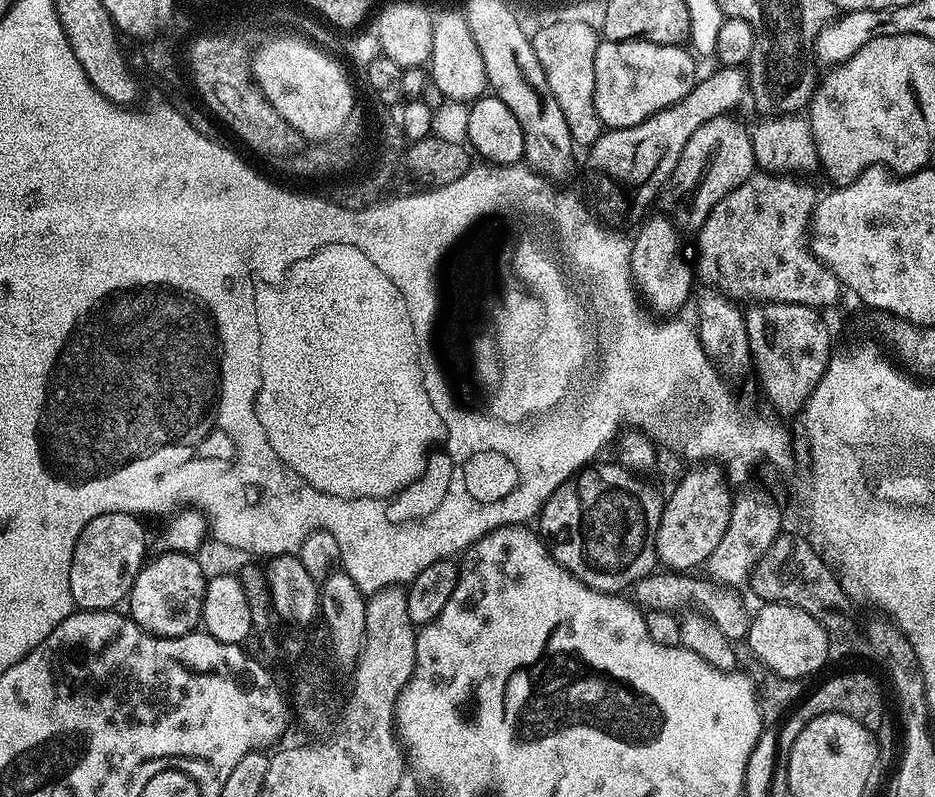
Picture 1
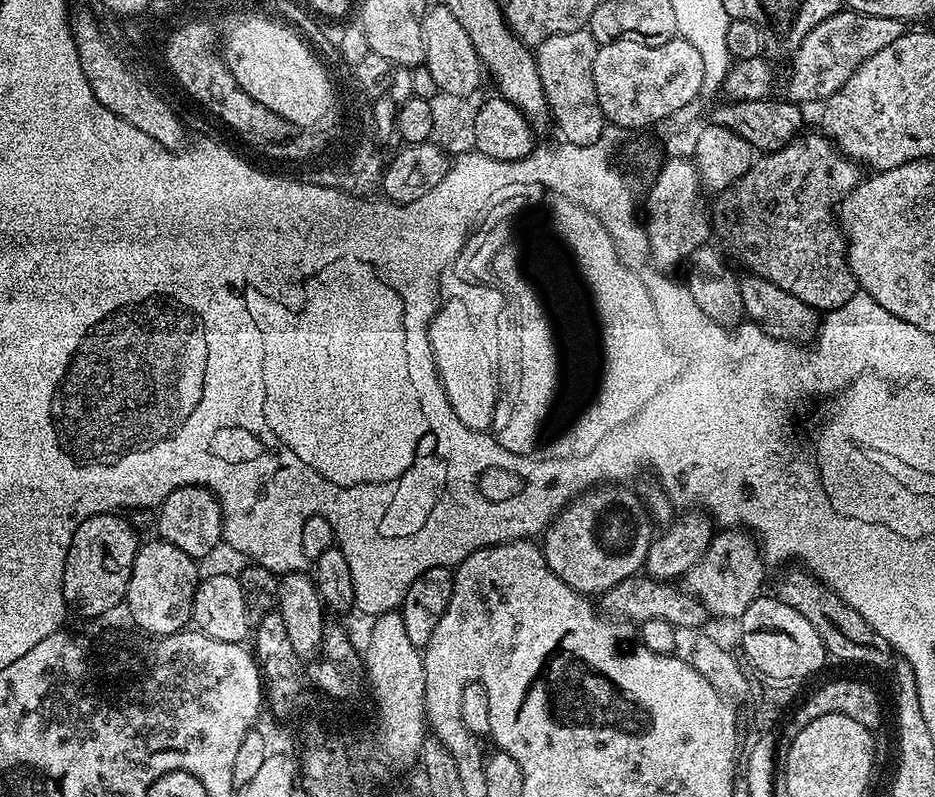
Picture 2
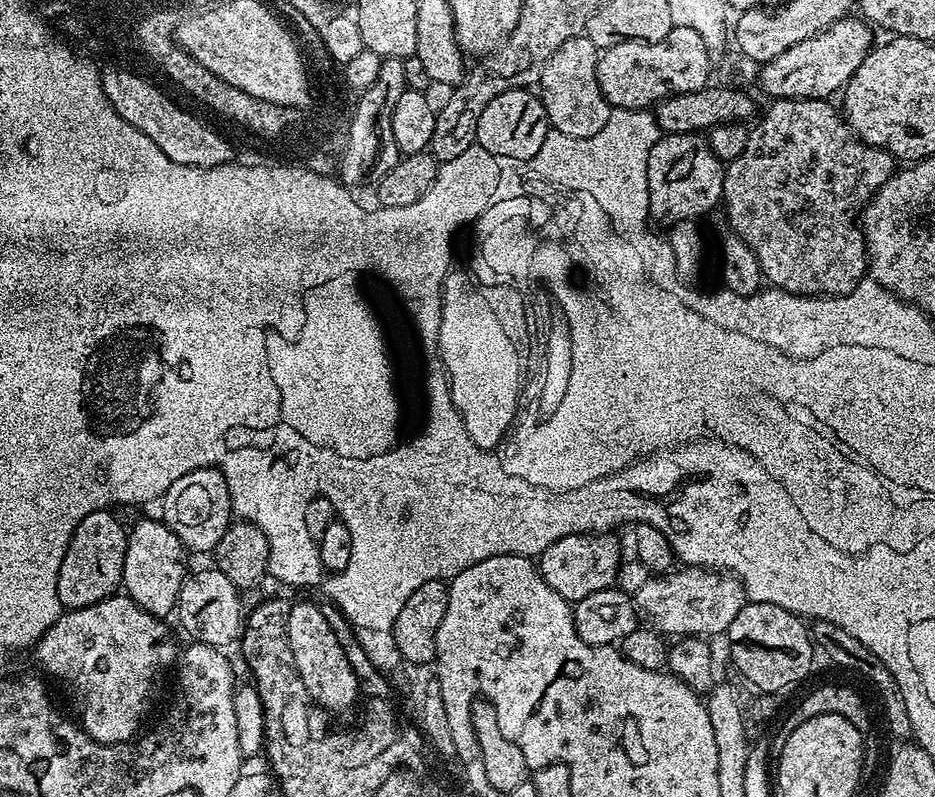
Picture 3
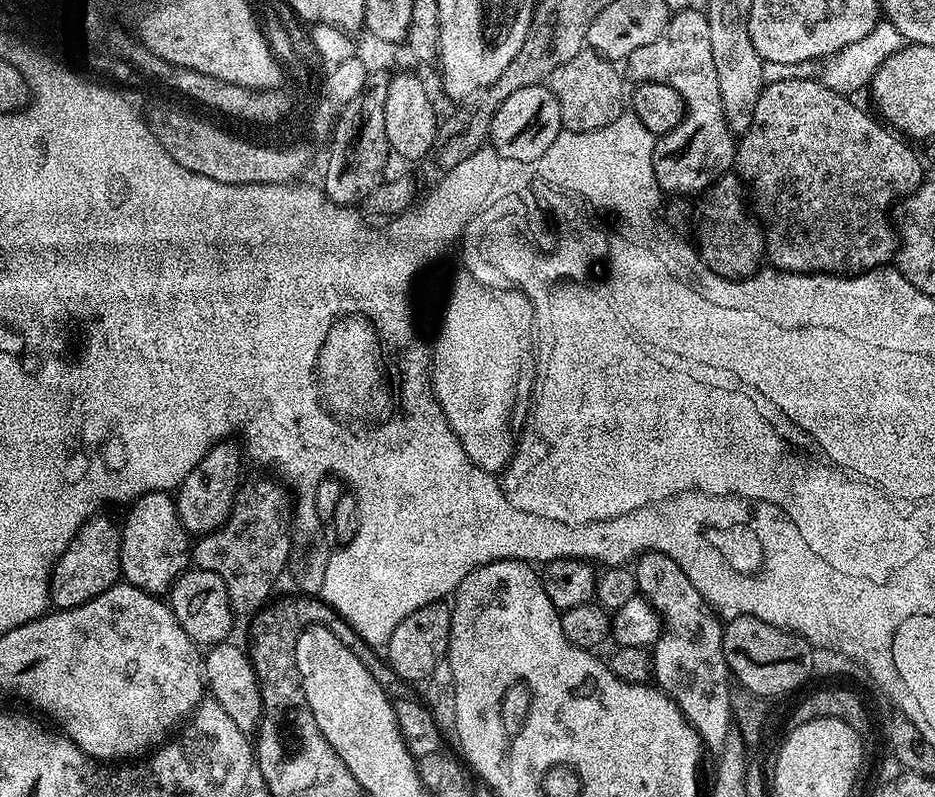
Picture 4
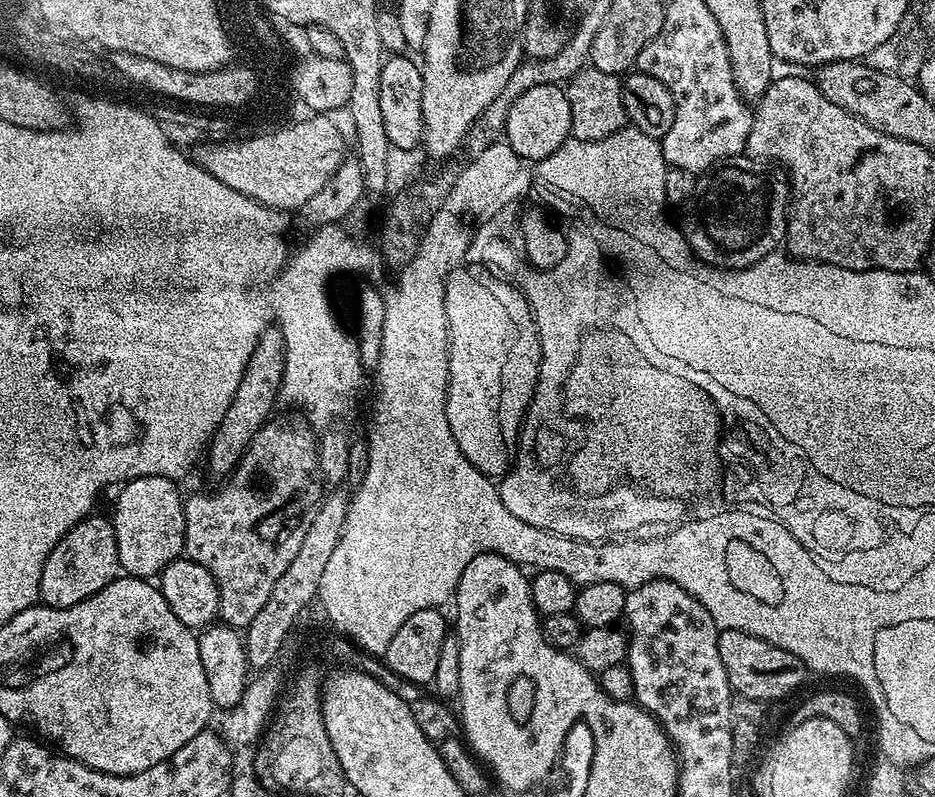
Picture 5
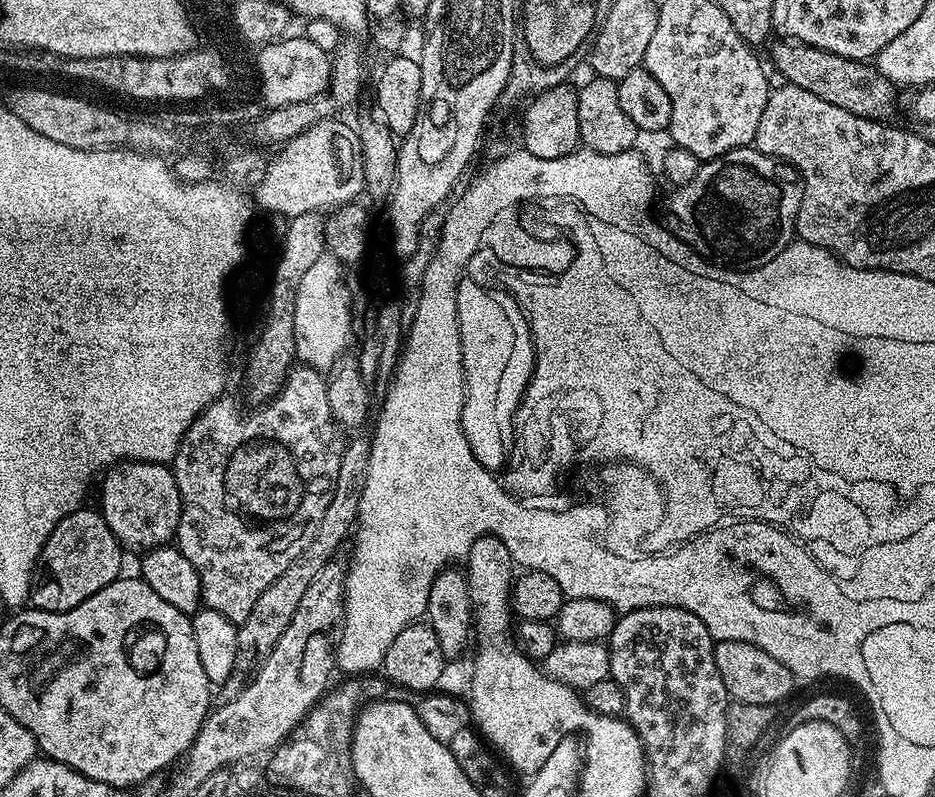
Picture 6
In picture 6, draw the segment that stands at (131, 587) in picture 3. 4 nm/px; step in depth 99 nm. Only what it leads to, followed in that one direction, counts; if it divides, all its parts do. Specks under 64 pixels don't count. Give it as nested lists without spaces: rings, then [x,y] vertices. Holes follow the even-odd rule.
[[[125,460],[113,464],[103,473],[99,511],[117,540],[125,549],[159,548],[176,535],[180,521],[180,491],[168,464],[151,464],[145,460]]]

